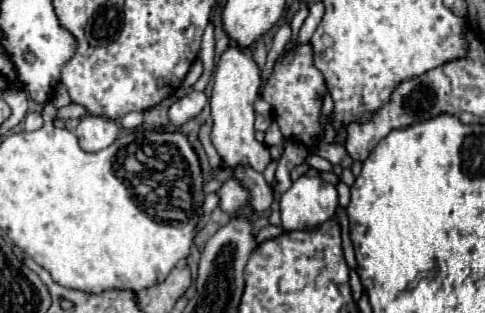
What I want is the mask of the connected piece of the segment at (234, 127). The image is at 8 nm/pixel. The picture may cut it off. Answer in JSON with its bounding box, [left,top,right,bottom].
[211,46,269,172]

